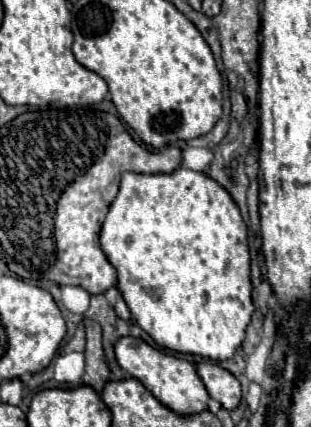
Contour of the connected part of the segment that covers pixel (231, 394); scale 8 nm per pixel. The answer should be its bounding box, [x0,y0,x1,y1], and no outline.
[197,361,241,409]

